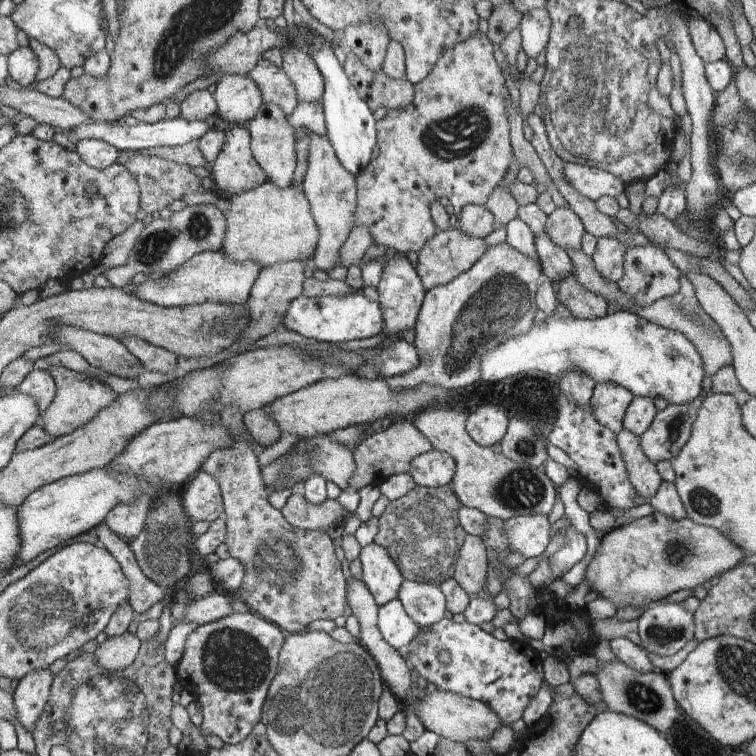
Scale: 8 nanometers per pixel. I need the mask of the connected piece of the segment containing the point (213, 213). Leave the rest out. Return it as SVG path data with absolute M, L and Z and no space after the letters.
M194 204L183 210L174 212L170 218L155 216L154 220L144 227L134 248L130 251L124 266L108 269L105 277L115 288L126 289L130 280L137 275L162 274L168 275L181 267L195 255L211 251L220 251L224 246L225 231L228 222L225 212L212 204Z

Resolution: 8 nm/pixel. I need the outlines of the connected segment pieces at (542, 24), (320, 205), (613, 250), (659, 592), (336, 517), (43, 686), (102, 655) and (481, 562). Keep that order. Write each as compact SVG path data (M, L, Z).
M544 8L530 10L523 14L519 24L521 49L529 58L536 58L546 47L548 32L552 31L552 18Z
M310 132L308 144L308 159L307 159L307 172L303 180L303 192L305 198L309 201L309 208L312 210L313 220L317 224L318 233L320 233L319 240L317 241L317 248L313 255L313 268L330 270L339 264L339 251L343 243L347 240L351 229L355 226L354 214L357 209L357 185L355 184L355 177L349 174L338 161L335 156L335 151L328 141L326 135L318 135Z
M613 237L597 239L597 248L593 259L596 272L610 283L617 283L623 278L623 257L626 246Z
M656 512L606 534L585 576L591 590L608 598L617 608L636 606L645 611L670 594L695 589L699 584L708 585L714 576L742 564L747 555L714 526L696 524L688 516L672 520Z
M301 491L292 493L281 512L290 525L294 528L302 528L302 531L326 531L334 524L344 525L351 516L337 499L327 498L322 504L314 506L306 500Z
M50 669L34 670L20 680L13 692L15 718L20 725L32 733L43 716L51 690L54 675Z
M126 632L123 636L110 638L97 646L94 658L104 675L130 667L137 659L141 641L136 634Z
M466 536L466 542L459 551L454 578L464 592L474 597L484 588L486 570L488 570L488 560L484 542L478 536Z

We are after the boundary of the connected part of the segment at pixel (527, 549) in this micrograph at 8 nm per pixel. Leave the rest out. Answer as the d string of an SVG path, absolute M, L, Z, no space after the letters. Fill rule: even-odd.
M544 514L516 516L504 521L508 548L527 559L544 553L550 541L550 530L550 522Z

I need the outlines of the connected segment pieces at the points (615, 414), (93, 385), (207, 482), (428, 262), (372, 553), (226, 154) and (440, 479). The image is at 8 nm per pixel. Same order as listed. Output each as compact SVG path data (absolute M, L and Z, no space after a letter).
M600 382L593 389L590 402L594 418L618 435L623 428L626 410L633 398L634 394L620 384Z
M54 365L50 366L46 372L54 377L57 384L57 393L53 403L40 417L39 424L53 439L77 431L78 428L93 420L98 412L108 408L110 404L114 404L114 400L118 400L119 394L116 394L110 386L98 380L91 380L88 374Z
M199 471L180 489L186 514L192 520L206 520L210 523L217 520L224 513L221 492L214 476Z
M456 226L449 228L446 231L437 231L436 235L419 251L418 264L416 264L415 270L417 271L418 277L420 278L421 284L425 291L431 290L432 288L438 287L450 283L456 279L459 275L468 271L483 255L489 246L484 243L484 238L473 238L462 233Z
M375 543L361 548L360 562L364 584L376 598L379 606L390 603L390 600L400 596L405 576L386 549Z
M235 125L225 131L225 144L216 161L208 166L211 179L226 194L238 195L267 182L252 152L252 138L246 128Z
M433 449L414 458L408 473L417 482L417 486L439 488L451 483L456 466L448 452Z

